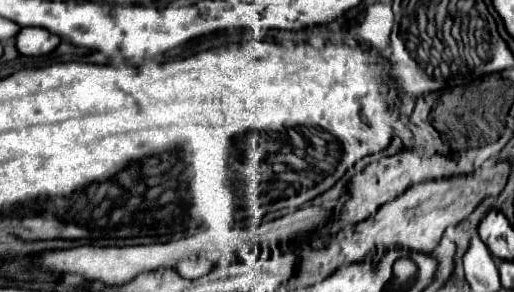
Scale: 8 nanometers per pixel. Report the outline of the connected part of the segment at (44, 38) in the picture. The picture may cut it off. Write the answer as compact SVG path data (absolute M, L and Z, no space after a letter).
M23 27L17 33L17 49L23 55L45 55L59 45L59 37L43 27Z

